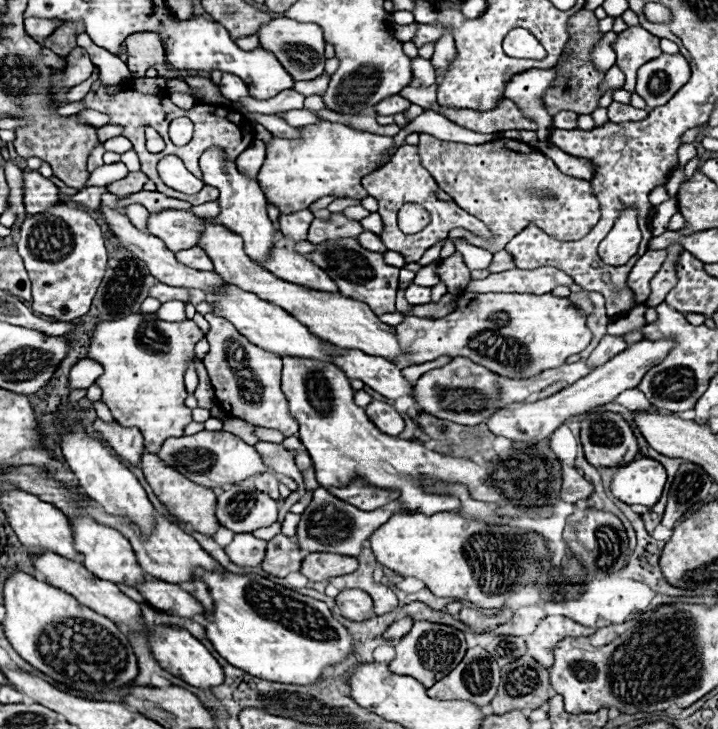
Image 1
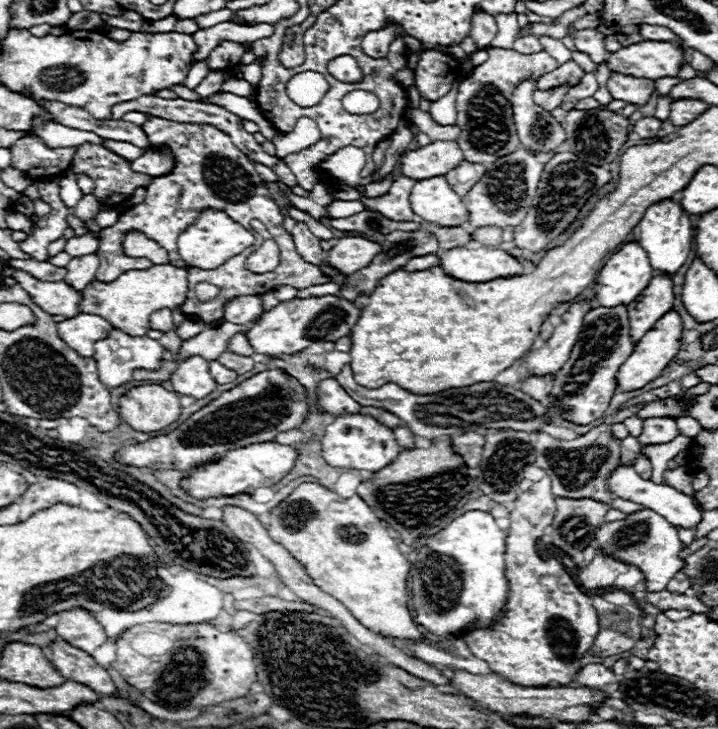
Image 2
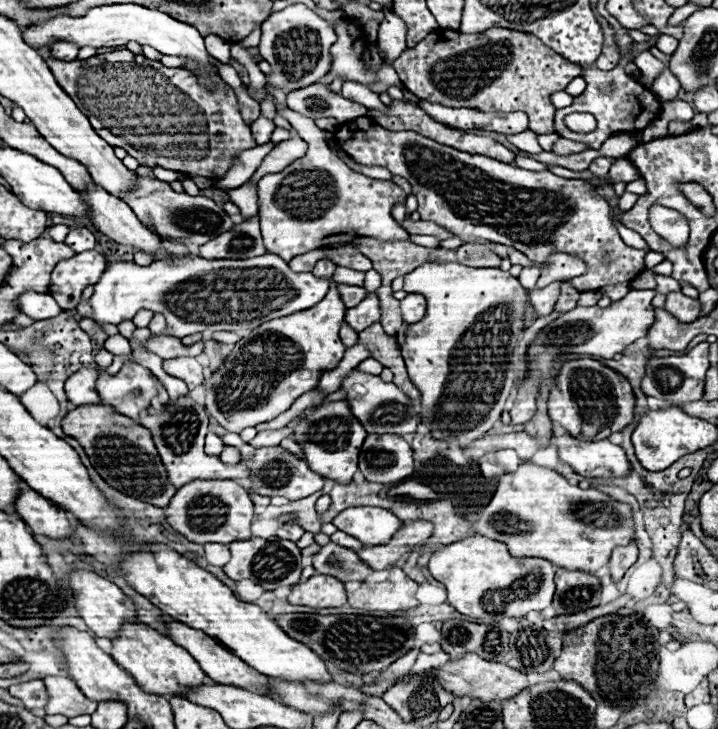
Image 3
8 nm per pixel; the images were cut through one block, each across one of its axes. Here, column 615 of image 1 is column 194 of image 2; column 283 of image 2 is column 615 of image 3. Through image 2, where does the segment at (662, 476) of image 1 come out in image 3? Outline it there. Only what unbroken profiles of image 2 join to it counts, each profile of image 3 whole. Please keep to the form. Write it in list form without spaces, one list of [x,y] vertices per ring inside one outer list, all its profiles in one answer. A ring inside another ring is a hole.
[[[554,436],[552,444],[558,446],[558,456],[562,462],[570,464],[572,470],[584,478],[624,478],[632,468],[622,446],[612,444],[610,440],[578,440],[572,436]]]

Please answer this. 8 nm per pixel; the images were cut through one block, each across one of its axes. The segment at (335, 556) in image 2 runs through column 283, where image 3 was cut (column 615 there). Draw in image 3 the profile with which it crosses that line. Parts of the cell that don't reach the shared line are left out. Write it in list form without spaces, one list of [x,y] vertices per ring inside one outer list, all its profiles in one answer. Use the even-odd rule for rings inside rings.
[[[528,460],[522,462],[516,472],[498,476],[498,488],[490,504],[472,522],[472,528],[480,536],[504,542],[512,556],[538,556],[556,566],[566,566],[568,570],[590,570],[590,574],[596,574],[608,562],[610,550],[614,546],[626,546],[626,542],[634,538],[634,520],[630,506],[620,504],[594,488],[592,492],[584,492],[578,486],[568,484],[568,480],[556,470],[536,466]]]

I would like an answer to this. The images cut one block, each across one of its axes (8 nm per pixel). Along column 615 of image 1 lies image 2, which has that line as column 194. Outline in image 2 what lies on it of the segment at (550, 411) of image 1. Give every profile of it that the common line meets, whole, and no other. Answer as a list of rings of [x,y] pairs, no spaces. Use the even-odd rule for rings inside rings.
[[[192,356],[180,362],[174,374],[170,376],[170,382],[176,394],[192,396],[196,400],[208,396],[216,388],[216,382],[208,372],[208,362],[202,360],[200,356]]]

